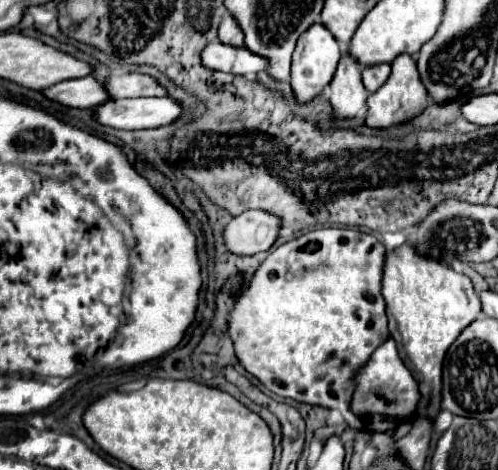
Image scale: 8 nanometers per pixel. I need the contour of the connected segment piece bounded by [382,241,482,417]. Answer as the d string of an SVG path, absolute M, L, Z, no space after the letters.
M406 241L400 247L386 251L382 271L382 297L386 301L390 335L396 339L398 353L406 369L418 381L422 393L418 413L436 417L440 413L442 361L446 349L466 325L482 317L478 293L466 275L456 273L450 265L444 265L438 259L420 255L414 249L414 243Z

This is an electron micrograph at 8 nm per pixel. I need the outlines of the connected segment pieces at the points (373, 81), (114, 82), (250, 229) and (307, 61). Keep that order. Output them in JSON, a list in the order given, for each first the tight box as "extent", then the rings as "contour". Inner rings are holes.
[{"extent":[362,63,390,93],"contour":[[[382,63],[382,65],[370,65],[366,69],[362,69],[362,77],[364,77],[364,85],[370,93],[374,93],[390,75],[390,65]]]},{"extent":[106,73,168,99],"contour":[[[128,73],[112,75],[106,79],[106,89],[114,99],[122,97],[164,97],[168,89],[162,87],[152,75],[146,73]]]},{"extent":[226,209,282,255],"contour":[[[248,209],[226,225],[226,247],[236,255],[254,255],[260,251],[268,251],[278,239],[280,227],[282,221],[276,213]]]},{"extent":[290,23,340,103],"contour":[[[322,23],[310,25],[310,29],[306,33],[302,33],[302,37],[298,39],[298,45],[296,45],[294,55],[292,55],[290,83],[292,83],[292,89],[296,93],[296,99],[300,103],[306,103],[312,97],[316,97],[330,83],[338,61],[340,61],[340,47],[336,45],[334,35]]]}]

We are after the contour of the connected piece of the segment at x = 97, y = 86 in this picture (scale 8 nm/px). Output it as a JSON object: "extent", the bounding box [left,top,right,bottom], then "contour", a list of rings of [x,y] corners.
{"extent":[42,75,112,109],"contour":[[[92,75],[82,79],[62,81],[58,85],[52,85],[50,89],[44,89],[42,93],[68,107],[82,107],[82,109],[94,109],[104,101],[112,99],[106,97],[106,89],[102,89],[102,79]]]}

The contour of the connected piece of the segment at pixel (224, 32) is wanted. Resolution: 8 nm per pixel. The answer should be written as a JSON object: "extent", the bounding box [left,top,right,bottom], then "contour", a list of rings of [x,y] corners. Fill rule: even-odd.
{"extent":[218,13,244,45],"contour":[[[226,13],[226,17],[222,19],[220,23],[220,29],[218,29],[218,39],[222,43],[228,43],[228,45],[244,45],[244,33],[242,29],[238,29],[238,23],[234,21],[234,17],[230,17],[230,13]]]}

